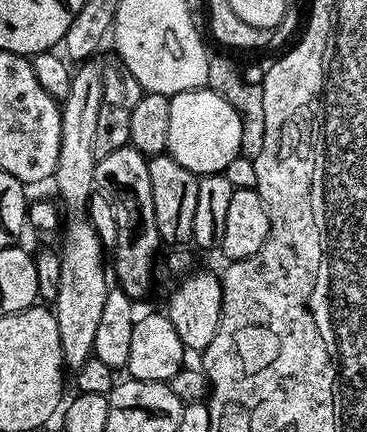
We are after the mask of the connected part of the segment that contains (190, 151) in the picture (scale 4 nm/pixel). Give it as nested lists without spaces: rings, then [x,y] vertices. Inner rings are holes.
[[[192,89],[169,98],[171,124],[167,127],[167,152],[187,171],[198,175],[221,175],[233,159],[242,156],[243,123],[239,111],[214,89]]]

